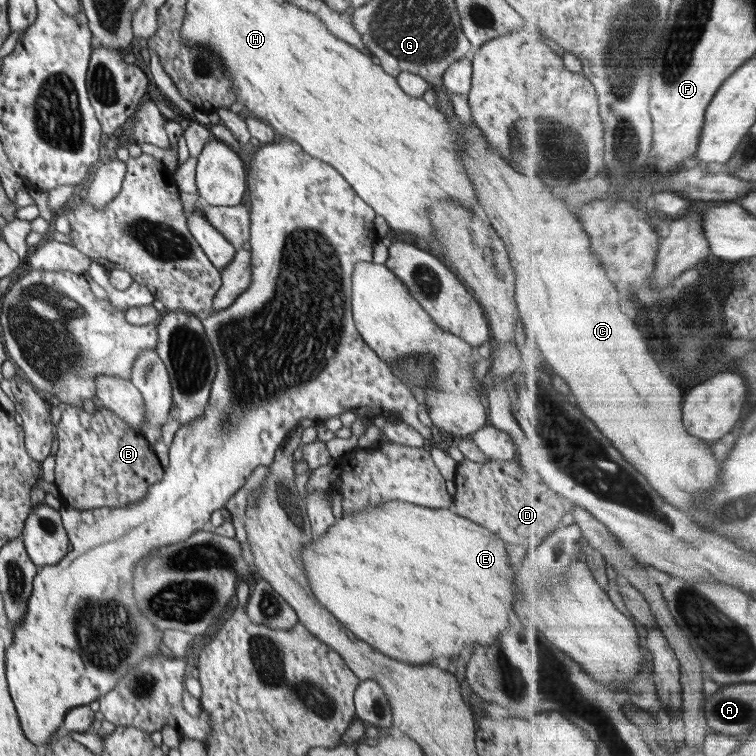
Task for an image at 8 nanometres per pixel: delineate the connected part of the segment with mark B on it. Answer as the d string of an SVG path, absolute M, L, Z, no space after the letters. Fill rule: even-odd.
M67 405L64 412L61 414L61 420L57 427L56 438L58 438L58 450L56 451L56 466L55 466L55 484L58 487L63 506L68 505L69 507L76 507L77 509L94 509L94 508L120 508L135 502L138 502L146 493L147 490L152 486L152 484L156 484L159 480L162 480L162 477L165 474L165 469L160 465L160 461L158 461L158 457L154 453L152 446L149 442L139 434L137 430L130 428L119 418L118 415L114 414L110 409L106 409L105 407L100 410L97 408L96 413L94 415L87 413L82 408L78 406L70 406Z

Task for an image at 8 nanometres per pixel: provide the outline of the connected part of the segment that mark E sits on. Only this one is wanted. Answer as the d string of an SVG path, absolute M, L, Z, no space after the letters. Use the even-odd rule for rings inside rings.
M389 500L379 506L369 506L357 512L343 512L342 517L335 519L335 523L323 536L315 535L315 540L305 544L301 559L307 572L309 585L317 599L332 612L341 624L350 629L356 638L372 645L375 650L392 659L410 664L430 664L431 661L440 657L459 657L462 646L466 644L470 646L494 644L498 636L510 626L508 612L512 612L514 608L514 598L518 594L518 588L514 584L514 570L508 564L506 550L506 545L503 540L500 540L500 535L488 532L480 524L456 514L450 508L426 508L401 500Z

